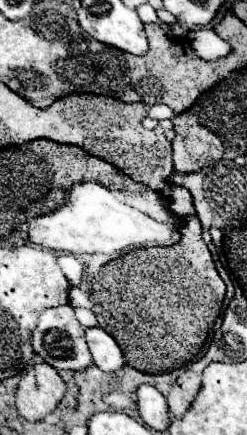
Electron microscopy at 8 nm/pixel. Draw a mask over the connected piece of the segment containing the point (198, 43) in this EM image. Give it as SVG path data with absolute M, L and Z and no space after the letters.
M199 28L187 34L195 54L203 60L219 60L231 54L231 44L219 38L211 28Z

